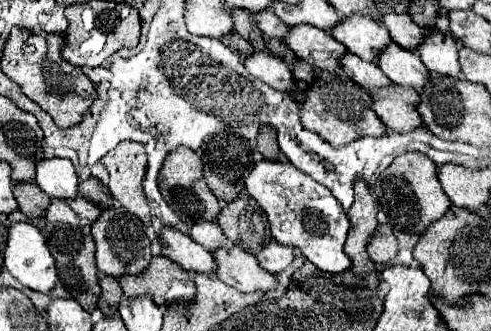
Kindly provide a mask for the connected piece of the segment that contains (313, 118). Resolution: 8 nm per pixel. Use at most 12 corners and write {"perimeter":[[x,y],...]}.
{"perimeter":[[315,69],[303,127],[341,147],[387,131],[371,95],[343,73]]}

